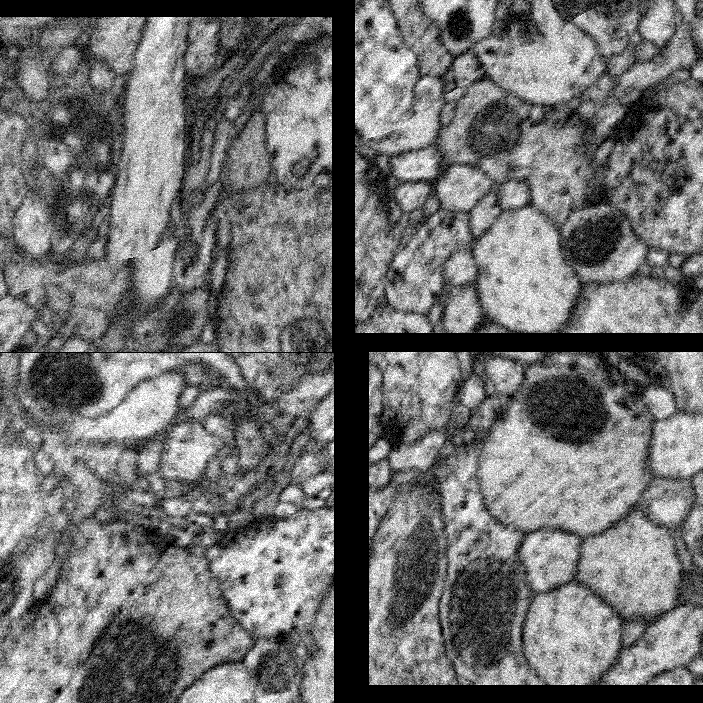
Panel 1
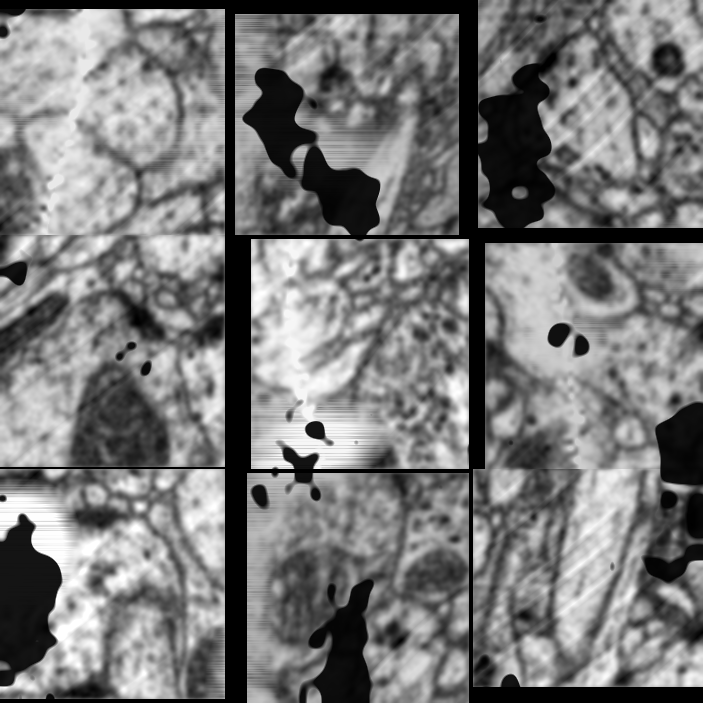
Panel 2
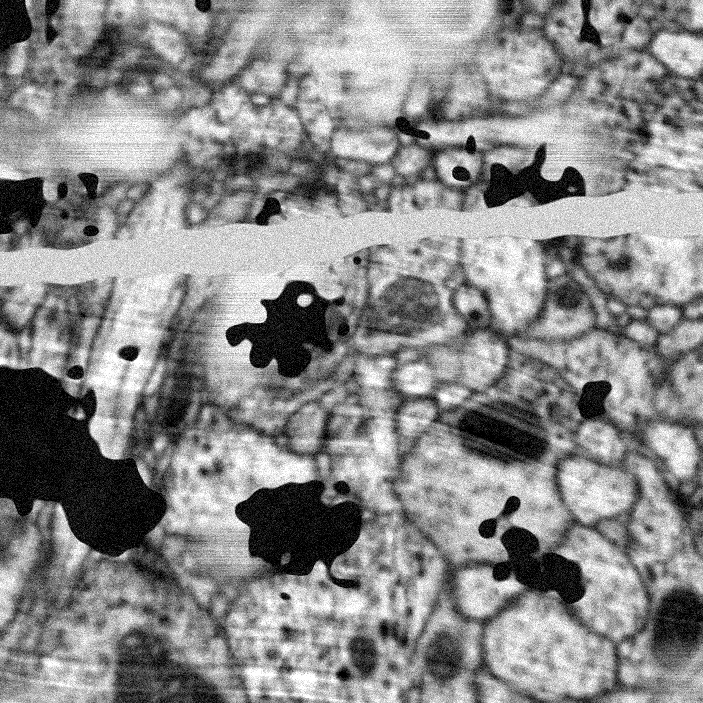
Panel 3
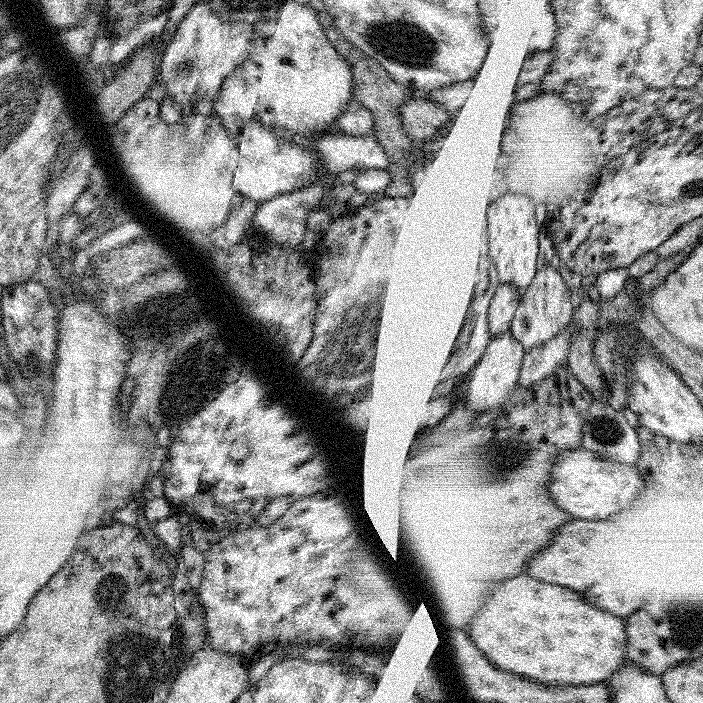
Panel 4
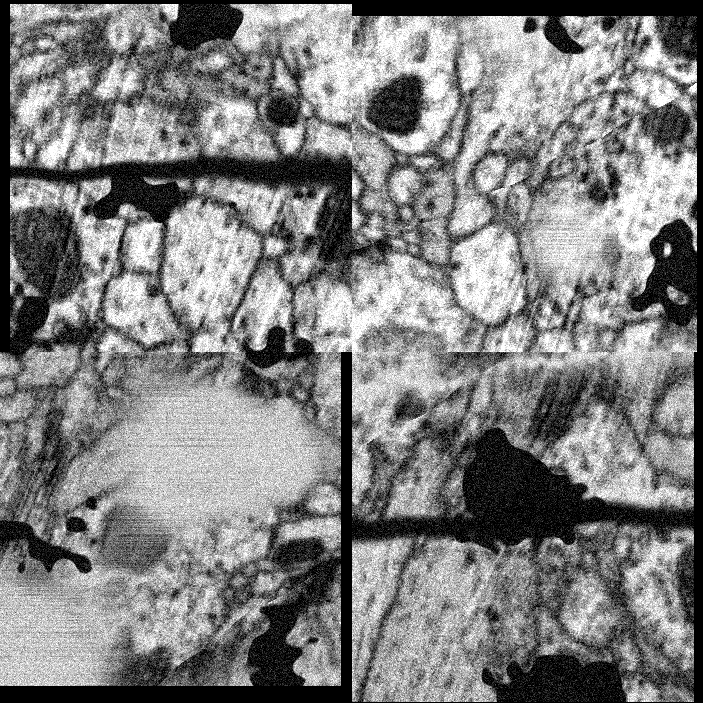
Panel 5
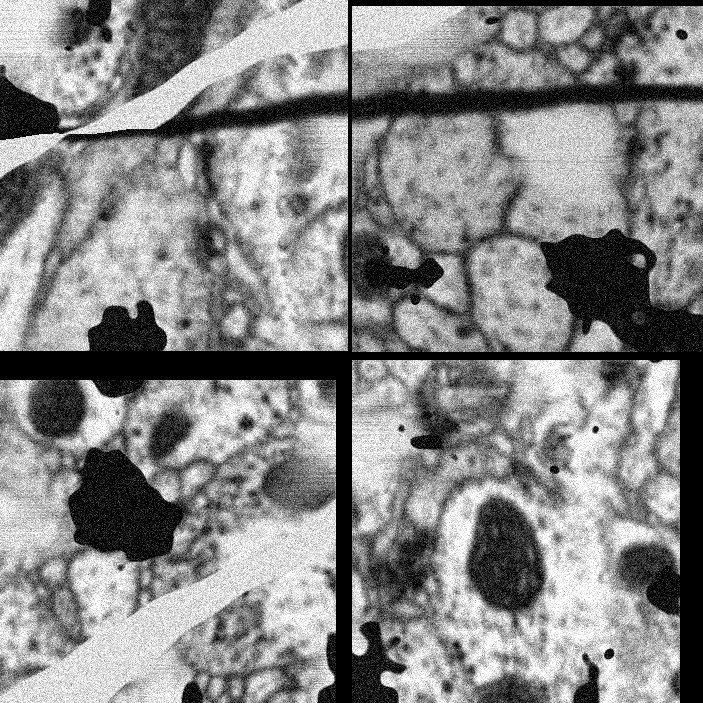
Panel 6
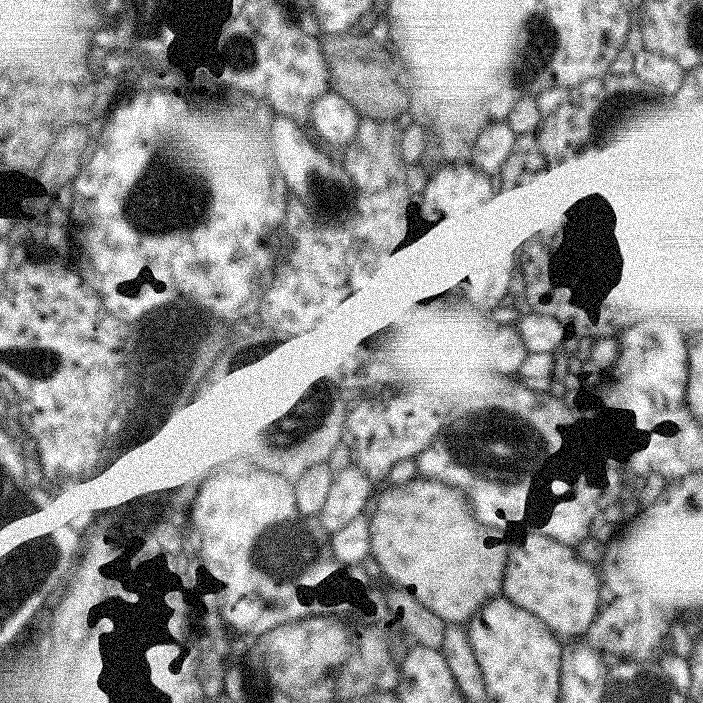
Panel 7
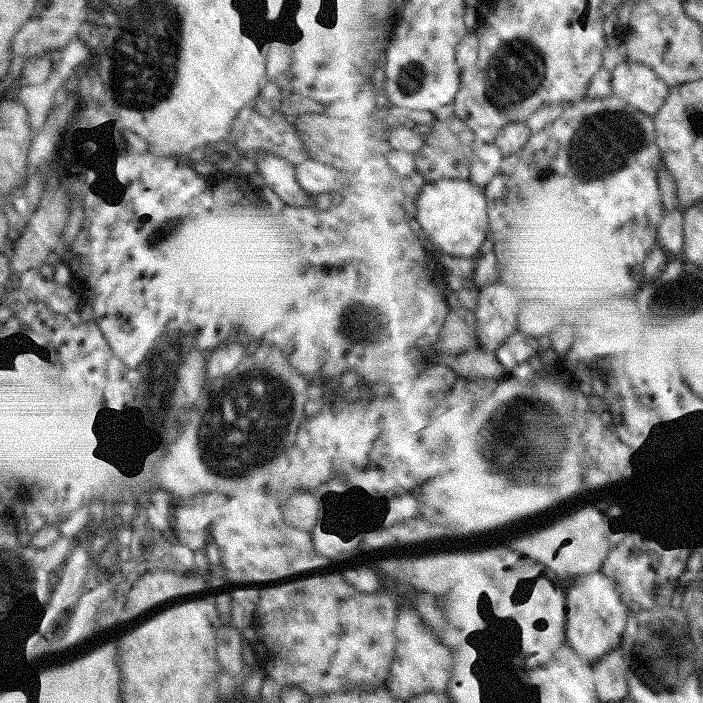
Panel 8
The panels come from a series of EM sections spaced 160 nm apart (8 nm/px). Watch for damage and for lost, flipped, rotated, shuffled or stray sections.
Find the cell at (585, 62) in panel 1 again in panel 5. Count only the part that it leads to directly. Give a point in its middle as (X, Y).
(492, 169)

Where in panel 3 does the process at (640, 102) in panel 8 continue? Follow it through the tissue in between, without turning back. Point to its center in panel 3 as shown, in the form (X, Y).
(685, 54)

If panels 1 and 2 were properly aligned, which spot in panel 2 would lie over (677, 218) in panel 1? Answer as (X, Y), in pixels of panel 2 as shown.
(686, 251)

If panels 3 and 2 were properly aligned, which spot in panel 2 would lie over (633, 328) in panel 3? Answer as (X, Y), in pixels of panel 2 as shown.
(656, 320)

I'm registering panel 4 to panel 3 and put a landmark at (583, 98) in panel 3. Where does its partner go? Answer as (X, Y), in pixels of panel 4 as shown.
(603, 130)

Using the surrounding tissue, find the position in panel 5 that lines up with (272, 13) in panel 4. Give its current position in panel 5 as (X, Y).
(276, 371)

